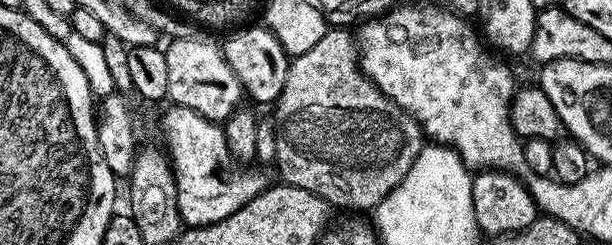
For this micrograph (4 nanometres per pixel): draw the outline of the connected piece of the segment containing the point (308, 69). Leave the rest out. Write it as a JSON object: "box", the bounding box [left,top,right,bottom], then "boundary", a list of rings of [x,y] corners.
{"box":[273,27,425,210],"boundary":[[[328,27],[325,38],[321,38],[321,42],[317,42],[317,46],[313,46],[310,50],[305,50],[305,54],[294,57],[289,66],[289,74],[285,78],[285,90],[281,90],[278,100],[273,105],[273,123],[275,126],[275,141],[277,142],[277,154],[275,160],[279,164],[279,172],[282,183],[292,184],[293,186],[301,186],[301,190],[309,190],[309,194],[317,194],[322,200],[327,201],[328,205],[339,208],[367,208],[373,210],[380,202],[382,202],[391,191],[405,178],[405,174],[409,174],[409,166],[413,166],[413,162],[417,158],[417,154],[425,147],[425,137],[422,128],[419,127],[411,115],[401,106],[397,106],[397,102],[393,102],[382,92],[371,79],[365,75],[363,69],[359,66],[359,54],[357,51],[357,40],[354,35],[351,36],[346,27]]]}

